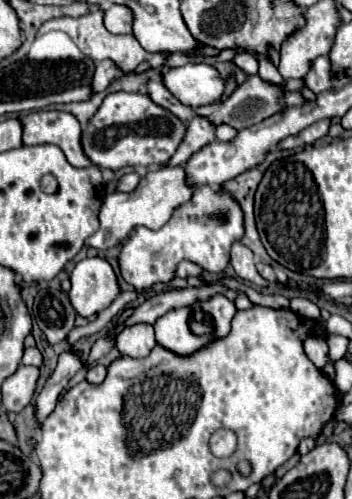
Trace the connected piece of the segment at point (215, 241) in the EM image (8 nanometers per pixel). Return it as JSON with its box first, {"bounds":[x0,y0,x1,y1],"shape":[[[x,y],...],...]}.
{"bounds":[118,185,244,289],"shape":[[[198,185],[192,193],[192,199],[188,203],[182,203],[174,213],[172,219],[162,225],[160,229],[152,231],[146,227],[136,227],[128,241],[122,245],[118,263],[120,263],[120,275],[124,277],[126,283],[134,285],[134,289],[150,289],[154,283],[170,283],[176,277],[176,267],[180,261],[188,259],[192,263],[198,263],[206,271],[212,273],[222,273],[228,263],[230,263],[230,247],[234,241],[240,241],[244,235],[244,213],[240,211],[240,203],[228,195],[228,191],[220,187],[210,187],[210,185]]]}

